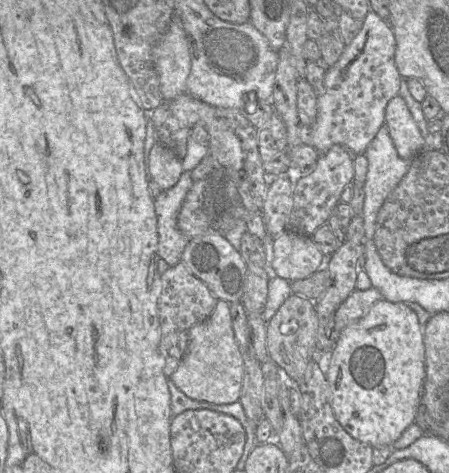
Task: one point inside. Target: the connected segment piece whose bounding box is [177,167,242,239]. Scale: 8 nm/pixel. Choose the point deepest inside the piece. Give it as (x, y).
(208, 198)

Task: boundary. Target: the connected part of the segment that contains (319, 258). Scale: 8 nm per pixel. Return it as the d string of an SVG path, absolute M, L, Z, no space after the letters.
M284 232L273 241L274 274L289 282L307 278L322 268L326 256L316 246L312 237Z

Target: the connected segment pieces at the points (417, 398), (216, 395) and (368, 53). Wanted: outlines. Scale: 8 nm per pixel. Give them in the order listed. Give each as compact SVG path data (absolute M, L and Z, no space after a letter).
M381 299L359 320L349 324L338 335L325 359L329 384L329 403L340 425L355 439L376 446L392 446L402 433L415 423L426 379L426 355L423 328L417 314L405 302Z
M218 300L212 314L189 331L186 353L169 379L188 397L215 404L229 404L240 399L244 362L235 338L230 303Z
M370 10L359 33L345 46L339 60L325 72L323 90L318 93L318 113L310 133L312 147L319 154L324 154L337 144L347 148L354 156L365 152L381 126L385 124L388 102L399 94L402 77L395 64L395 50L396 41L390 24Z

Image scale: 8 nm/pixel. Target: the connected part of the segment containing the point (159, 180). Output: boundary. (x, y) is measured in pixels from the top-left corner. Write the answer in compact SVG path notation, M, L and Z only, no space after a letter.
M156 141L149 155L149 174L162 190L172 188L180 179L182 160L164 144Z

